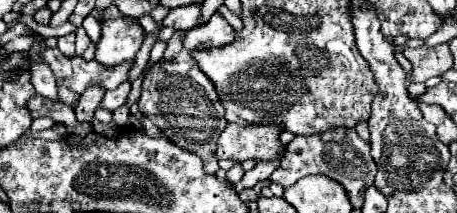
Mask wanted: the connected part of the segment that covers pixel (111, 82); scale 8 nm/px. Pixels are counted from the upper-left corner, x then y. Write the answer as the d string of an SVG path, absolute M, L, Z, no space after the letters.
M45 49L43 61L51 65L59 85L71 89L73 93L83 93L91 85L101 85L105 89L117 89L121 83L129 81L129 71L133 61L119 63L115 67L99 65L99 61L85 61L83 57L65 57L59 49Z

